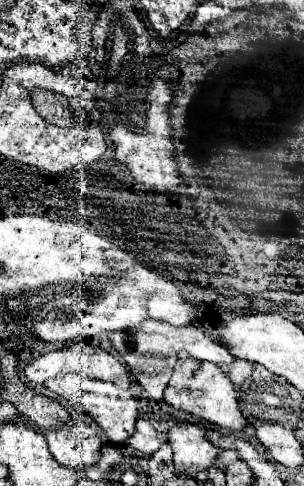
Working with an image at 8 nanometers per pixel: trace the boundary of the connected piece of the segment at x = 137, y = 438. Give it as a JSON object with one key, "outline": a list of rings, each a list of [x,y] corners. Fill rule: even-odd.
{"outline":[[[138,420],[136,422],[134,434],[126,442],[128,442],[128,446],[136,448],[144,456],[150,456],[150,454],[154,454],[160,448],[160,436],[158,436],[158,432],[146,420]]]}

